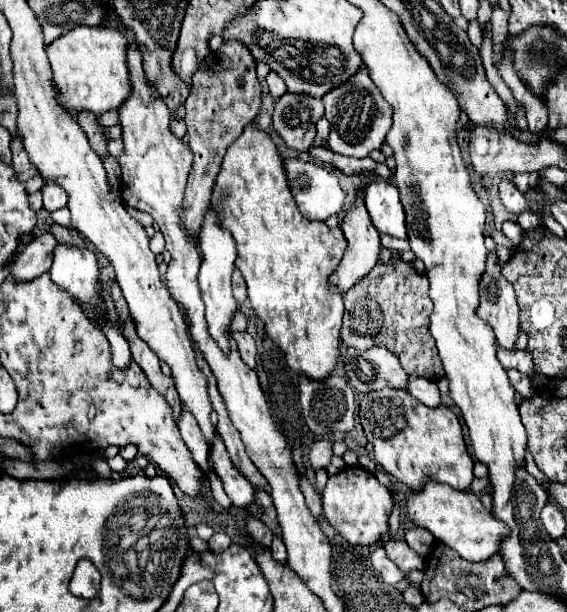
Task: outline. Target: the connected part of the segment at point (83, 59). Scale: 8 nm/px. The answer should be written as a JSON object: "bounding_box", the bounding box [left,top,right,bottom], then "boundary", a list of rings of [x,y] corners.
{"bounding_box":[46,27,132,115],"boundary":[[[76,27],[74,31],[62,35],[52,45],[46,47],[54,85],[58,87],[58,101],[72,111],[92,111],[102,115],[110,109],[118,109],[124,99],[132,95],[130,85],[130,71],[126,63],[128,41],[116,29],[102,29],[102,27]]]}

